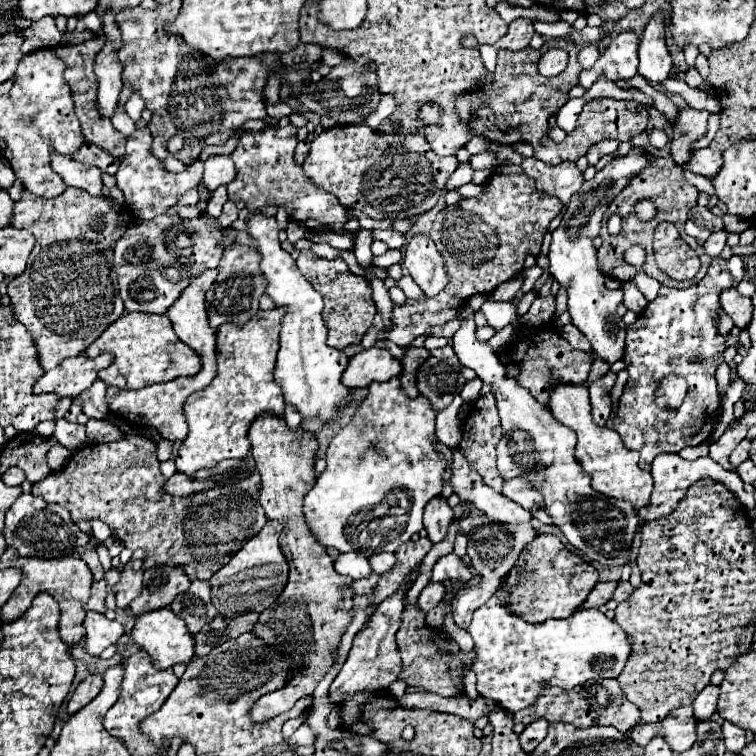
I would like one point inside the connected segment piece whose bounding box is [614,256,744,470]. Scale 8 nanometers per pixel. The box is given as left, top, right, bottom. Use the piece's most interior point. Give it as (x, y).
(678, 334)

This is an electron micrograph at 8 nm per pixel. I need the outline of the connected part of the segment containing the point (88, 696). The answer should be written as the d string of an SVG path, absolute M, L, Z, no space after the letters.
M92 674L86 680L82 680L68 702L68 712L74 714L80 708L84 708L88 702L92 702L100 694L102 686L104 686L104 682L102 682L102 676L98 676L98 674Z

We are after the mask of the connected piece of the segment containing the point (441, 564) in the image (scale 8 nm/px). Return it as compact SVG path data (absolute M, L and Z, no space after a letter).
M454 552L442 556L436 560L432 578L430 582L440 582L440 580L468 580L470 578L470 568L462 562L460 556Z

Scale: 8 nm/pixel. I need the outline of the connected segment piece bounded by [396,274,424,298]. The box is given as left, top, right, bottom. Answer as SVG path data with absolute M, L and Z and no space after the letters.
M404 274L396 284L404 290L404 294L406 294L408 298L420 298L420 296L424 296L424 294L422 294L422 290L418 288L418 284L416 284L408 274Z

